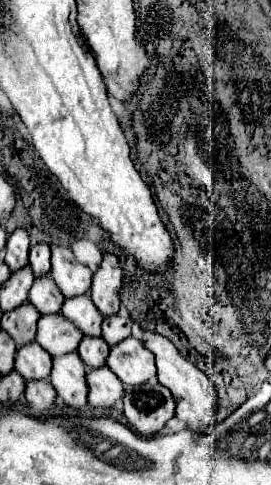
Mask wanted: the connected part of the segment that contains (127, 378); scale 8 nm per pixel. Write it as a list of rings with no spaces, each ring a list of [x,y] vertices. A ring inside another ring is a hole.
[[[129,337],[115,345],[107,357],[107,367],[127,387],[137,387],[155,377],[155,359],[137,337]]]

